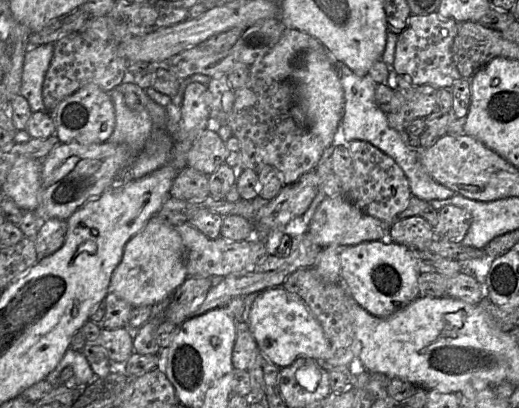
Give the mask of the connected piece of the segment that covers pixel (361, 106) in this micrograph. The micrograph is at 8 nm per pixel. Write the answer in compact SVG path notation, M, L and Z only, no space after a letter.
M335 62L344 91L344 107L341 123L335 135L333 146L344 145L352 140L362 140L370 143L384 153L389 153L392 143L402 139L402 133L388 124L387 114L382 112L375 102L377 83L368 75L358 76L345 64Z

